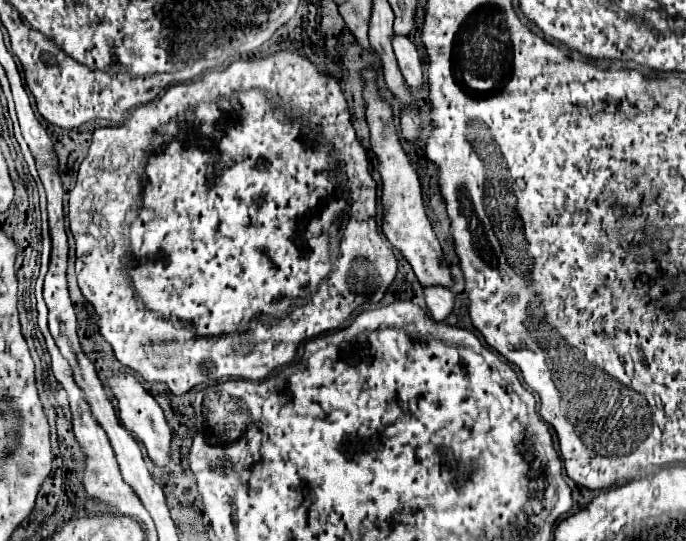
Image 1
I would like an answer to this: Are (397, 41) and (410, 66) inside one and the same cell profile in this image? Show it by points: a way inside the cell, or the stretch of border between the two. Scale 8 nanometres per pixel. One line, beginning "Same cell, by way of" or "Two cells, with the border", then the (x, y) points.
Same cell, by way of (404, 54)

